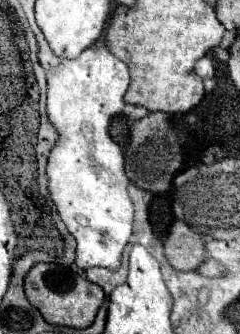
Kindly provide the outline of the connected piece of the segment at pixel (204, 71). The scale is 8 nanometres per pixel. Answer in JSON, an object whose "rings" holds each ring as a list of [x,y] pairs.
{"rings":[[[203,56],[201,60],[197,60],[195,64],[195,72],[201,76],[201,78],[211,78],[215,74],[215,68],[213,68],[213,60],[209,56]]]}

